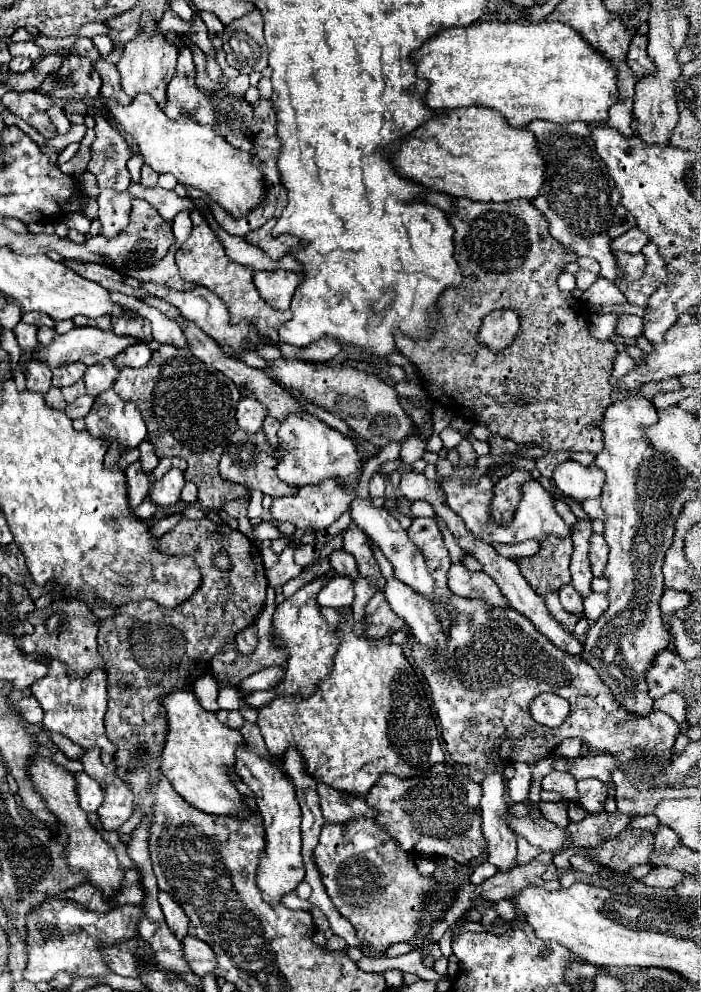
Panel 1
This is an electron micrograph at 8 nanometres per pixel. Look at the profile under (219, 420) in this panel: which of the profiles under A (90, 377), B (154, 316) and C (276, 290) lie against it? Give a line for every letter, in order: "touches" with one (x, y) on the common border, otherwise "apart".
A: touches (116, 379)
B: touches (170, 344)
C: apart

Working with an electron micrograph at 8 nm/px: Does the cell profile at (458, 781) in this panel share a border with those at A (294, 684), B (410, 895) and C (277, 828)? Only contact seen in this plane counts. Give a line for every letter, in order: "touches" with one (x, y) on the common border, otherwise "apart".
A: apart
B: touches (394, 838)
C: apart

